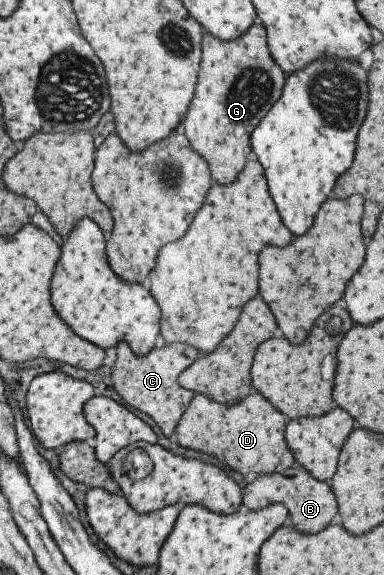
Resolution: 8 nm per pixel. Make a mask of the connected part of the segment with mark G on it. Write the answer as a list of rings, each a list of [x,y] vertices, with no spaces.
[[[261,23],[251,24],[245,33],[228,42],[203,34],[199,77],[183,119],[183,131],[191,149],[207,163],[213,183],[229,185],[243,169],[245,157],[252,150],[249,134],[279,99],[286,82],[283,75],[267,49]]]

